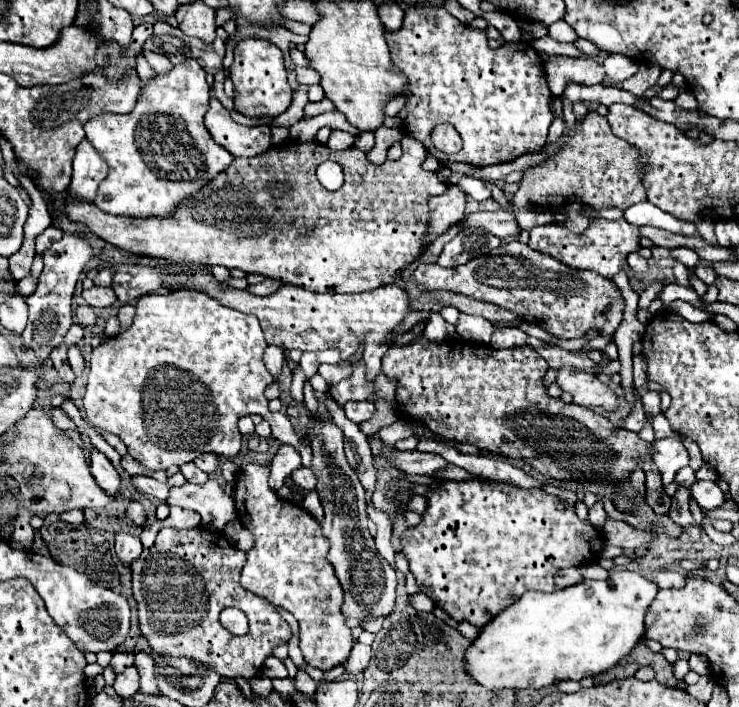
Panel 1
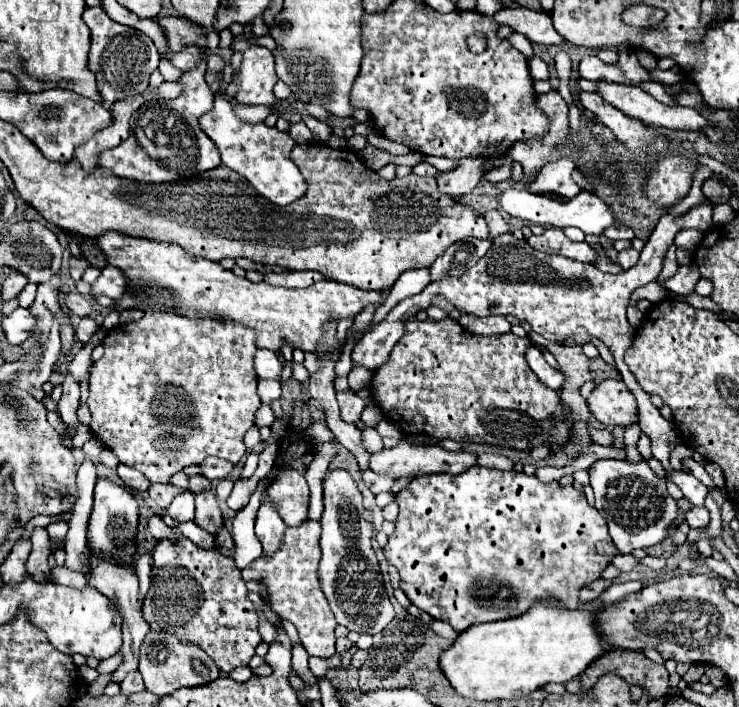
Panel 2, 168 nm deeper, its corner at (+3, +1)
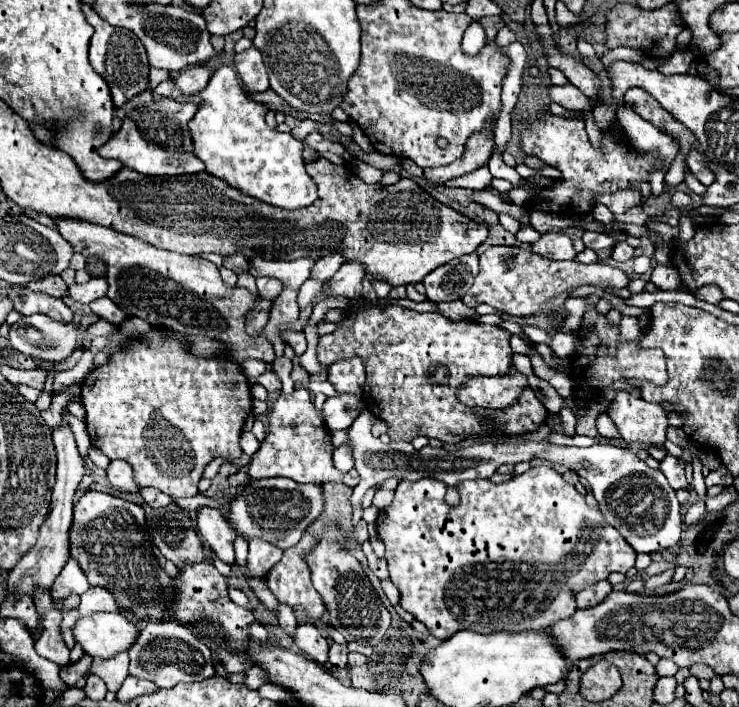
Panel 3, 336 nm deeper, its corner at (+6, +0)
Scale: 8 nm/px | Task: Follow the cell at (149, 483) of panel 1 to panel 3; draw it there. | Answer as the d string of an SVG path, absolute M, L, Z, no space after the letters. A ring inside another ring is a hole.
M112 460L106 468L106 478L112 486L126 490L126 492L138 492L138 486L132 478L132 466L124 460Z

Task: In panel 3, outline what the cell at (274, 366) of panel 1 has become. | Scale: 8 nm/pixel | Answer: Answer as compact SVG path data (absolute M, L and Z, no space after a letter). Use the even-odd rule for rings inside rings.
M246 360L242 362L242 370L246 376L260 376L262 372L266 372L266 364L262 360Z

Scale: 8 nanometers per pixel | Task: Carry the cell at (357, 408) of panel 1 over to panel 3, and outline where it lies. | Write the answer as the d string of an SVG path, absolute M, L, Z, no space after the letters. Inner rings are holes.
M340 394L340 396L328 398L322 408L326 428L330 432L348 430L352 426L352 422L356 420L356 414L360 414L358 402L360 402L360 398L354 394Z

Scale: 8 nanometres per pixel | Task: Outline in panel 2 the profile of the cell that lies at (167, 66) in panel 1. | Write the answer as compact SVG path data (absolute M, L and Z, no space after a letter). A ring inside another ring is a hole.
M161 59L161 63L159 63L159 71L161 71L161 75L163 75L165 81L177 81L177 79L181 77L181 71L179 71L177 67L173 67L167 59Z

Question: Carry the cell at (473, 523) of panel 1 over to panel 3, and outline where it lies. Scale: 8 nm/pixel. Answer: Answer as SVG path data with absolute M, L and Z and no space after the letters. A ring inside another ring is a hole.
M536 466L530 468L528 472L514 476L506 482L492 484L490 480L468 480L468 482L458 482L458 492L460 492L460 504L458 506L448 506L444 496L446 496L446 486L440 480L434 478L422 478L416 482L402 480L396 488L394 500L390 506L382 508L376 520L376 530L378 538L386 546L386 562L390 570L390 580L394 586L400 590L400 606L410 612L418 622L422 622L432 636L438 640L448 640L452 634L458 630L472 630L478 634L492 634L492 632L528 632L528 630L546 630L558 620L564 620L576 612L576 594L600 580L606 580L610 572L620 572L626 574L636 560L636 552L628 542L622 538L622 534L604 522L604 516L600 510L588 508L584 502L584 496L576 492L572 484L568 484L562 474L558 474L550 466Z

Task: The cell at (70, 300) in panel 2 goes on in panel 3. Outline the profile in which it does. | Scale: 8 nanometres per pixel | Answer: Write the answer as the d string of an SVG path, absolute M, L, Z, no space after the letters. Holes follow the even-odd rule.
M48 276L48 278L42 278L42 280L28 282L28 288L38 290L38 292L46 292L54 298L62 298L68 292L68 286L60 276Z

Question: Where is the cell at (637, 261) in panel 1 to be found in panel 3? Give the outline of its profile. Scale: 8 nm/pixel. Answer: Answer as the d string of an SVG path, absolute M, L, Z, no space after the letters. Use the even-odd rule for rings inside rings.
M618 242L618 244L612 248L612 258L618 260L618 262L630 260L632 254L634 254L634 248L632 248L628 242Z

